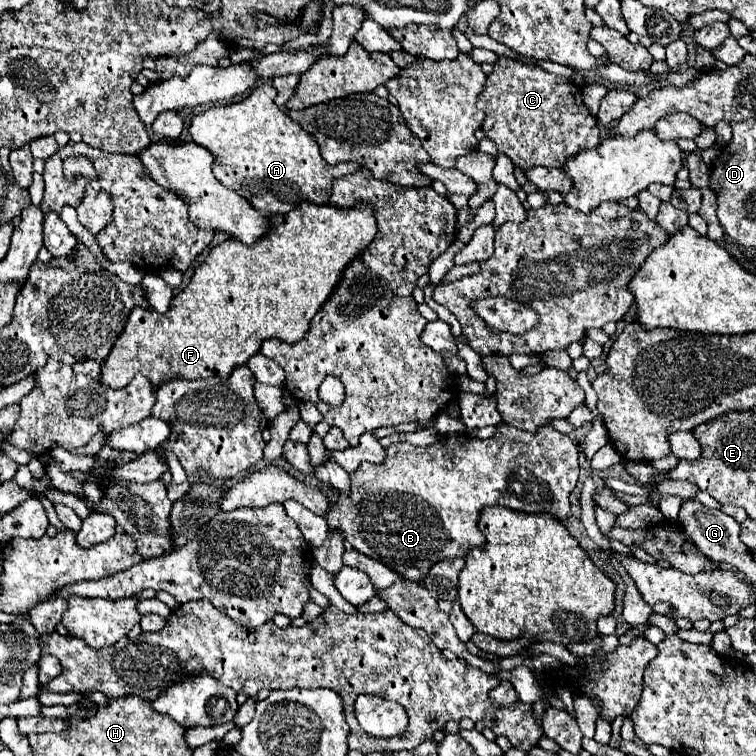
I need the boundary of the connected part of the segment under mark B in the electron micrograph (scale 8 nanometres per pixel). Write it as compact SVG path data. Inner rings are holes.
M498 425L498 431L490 439L478 439L478 437L468 437L466 433L458 433L458 435L452 435L452 437L442 437L440 441L436 441L434 445L428 445L428 447L416 447L416 445L410 445L410 443L404 443L404 441L402 443L392 443L386 449L384 463L380 463L380 465L362 463L358 467L358 471L352 473L352 489L350 489L350 493L338 497L336 505L326 515L326 521L328 521L330 529L334 529L334 527L342 529L344 539L350 541L356 551L360 551L360 553L364 553L364 555L368 555L368 557L372 557L376 561L382 561L384 565L388 565L390 569L394 569L396 573L400 573L408 581L420 581L420 579L426 577L428 569L434 563L438 563L438 561L442 561L446 557L464 557L468 553L468 549L486 543L484 535L478 529L478 517L480 517L484 507L500 505L500 507L508 507L508 509L522 511L522 513L550 513L556 521L566 521L570 517L570 499L568 499L568 495L576 487L576 481L578 481L578 449L568 439L568 435L558 433L552 425L544 425L544 429L538 429L536 433L524 433L522 429L516 429L516 427L510 427L510 425Z

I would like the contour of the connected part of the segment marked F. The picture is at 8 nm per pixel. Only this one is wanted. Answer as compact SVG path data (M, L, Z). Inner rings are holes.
M302 201L296 209L286 215L272 215L272 231L262 237L264 241L252 247L242 245L236 239L226 239L216 245L206 261L196 267L190 283L182 289L168 309L168 313L156 313L154 309L132 309L126 329L116 339L110 355L102 361L100 383L110 389L126 387L136 373L148 377L154 387L164 385L172 377L220 377L228 379L236 365L246 365L256 355L266 339L280 339L284 343L298 343L308 327L314 313L328 299L336 283L340 281L342 269L356 257L376 235L376 219L372 207L358 203L350 209L338 209L334 205L316 205Z

